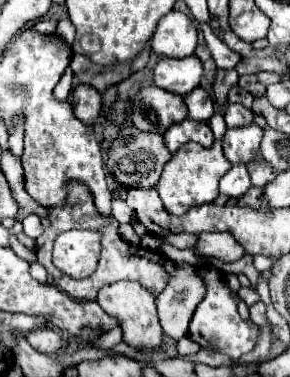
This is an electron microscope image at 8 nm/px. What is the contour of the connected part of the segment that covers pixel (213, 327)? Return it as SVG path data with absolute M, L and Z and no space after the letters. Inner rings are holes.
M208 273L208 293L204 297L204 301L196 307L196 313L190 321L190 339L196 341L200 347L212 347L224 355L228 355L230 359L240 359L242 355L254 351L258 337L260 337L260 327L254 321L244 321L238 313L236 307L236 299L232 297L232 293L228 291L228 287L224 285L224 279Z

